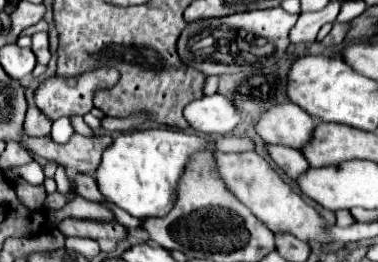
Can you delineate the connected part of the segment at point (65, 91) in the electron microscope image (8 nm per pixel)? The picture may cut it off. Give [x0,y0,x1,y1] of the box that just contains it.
[35,67,119,121]

